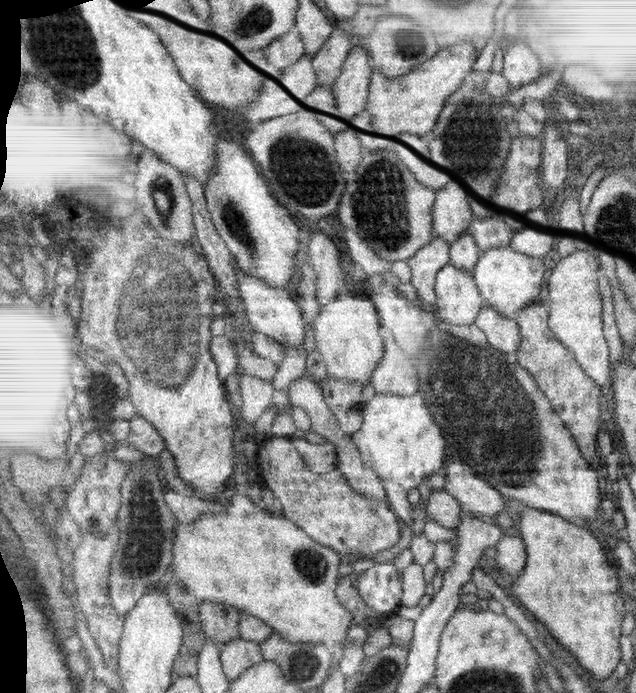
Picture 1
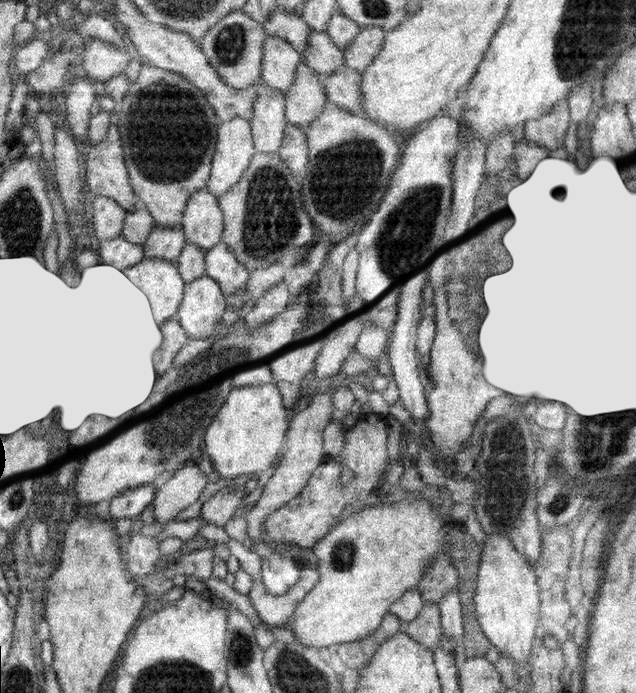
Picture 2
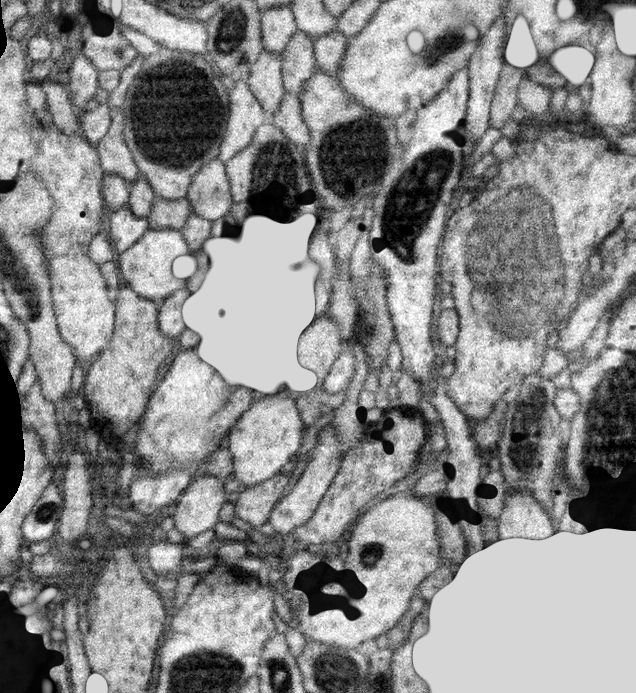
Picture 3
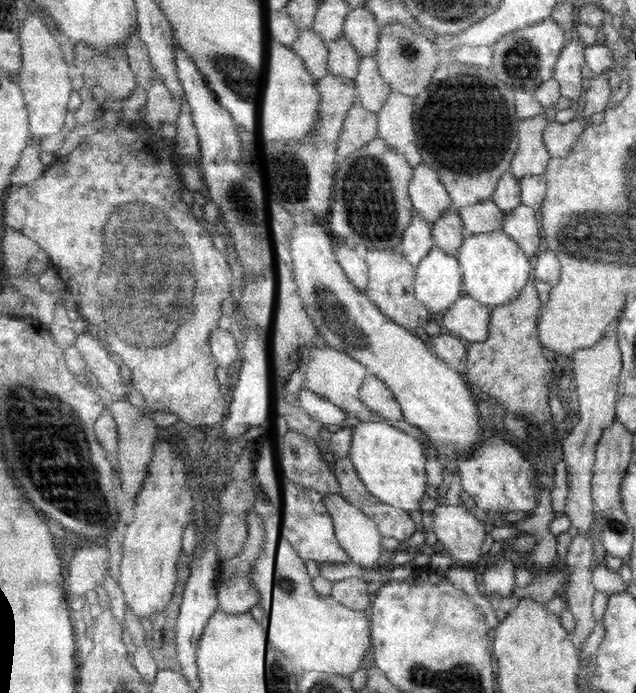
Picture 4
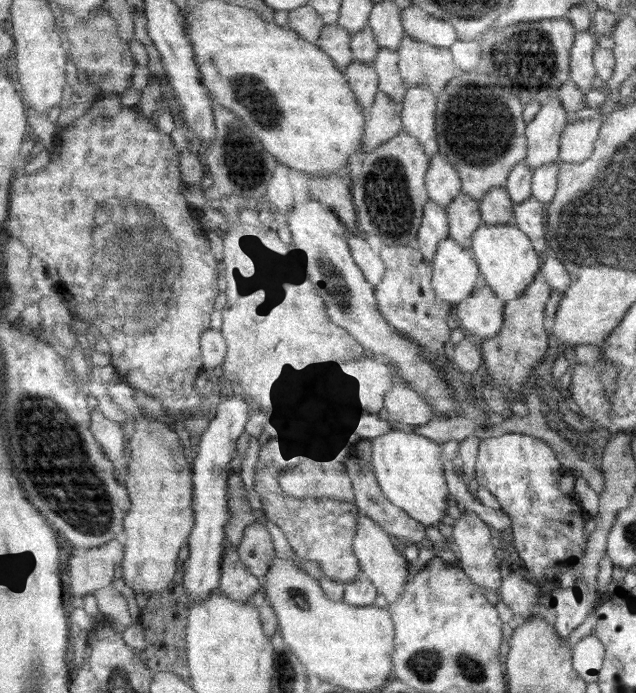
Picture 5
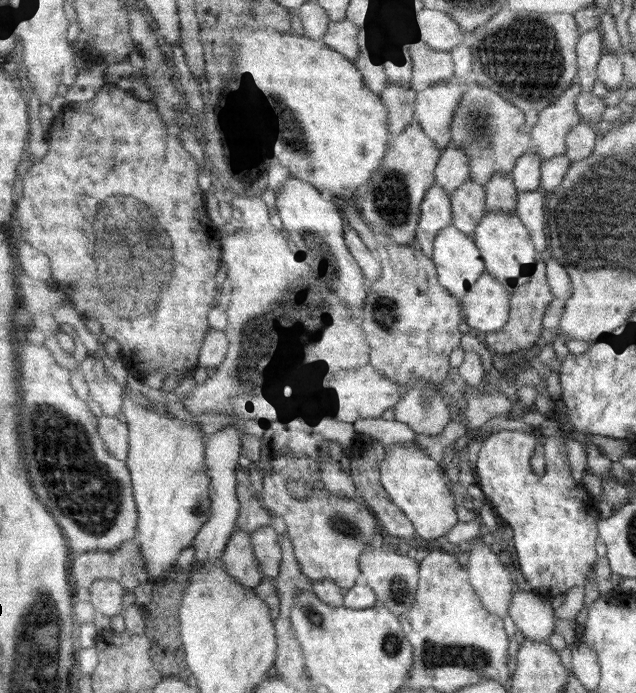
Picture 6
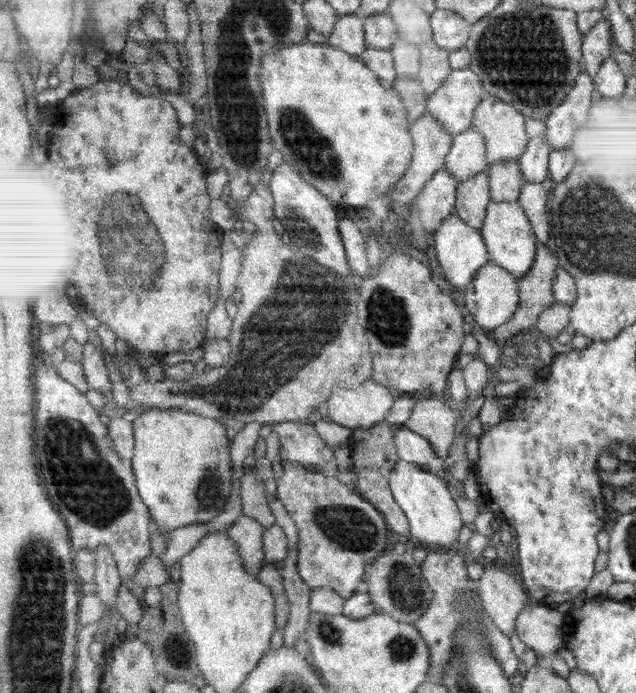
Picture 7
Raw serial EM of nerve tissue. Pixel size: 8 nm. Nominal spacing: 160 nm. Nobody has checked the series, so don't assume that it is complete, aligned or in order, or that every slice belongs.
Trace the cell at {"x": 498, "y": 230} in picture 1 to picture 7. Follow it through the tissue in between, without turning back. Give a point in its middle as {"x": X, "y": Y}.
{"x": 507, "y": 181}

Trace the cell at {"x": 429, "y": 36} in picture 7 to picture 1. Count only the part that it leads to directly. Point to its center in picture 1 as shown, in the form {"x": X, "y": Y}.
{"x": 352, "y": 89}

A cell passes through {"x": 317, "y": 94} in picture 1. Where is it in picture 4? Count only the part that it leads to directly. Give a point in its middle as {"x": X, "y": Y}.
{"x": 345, "y": 60}

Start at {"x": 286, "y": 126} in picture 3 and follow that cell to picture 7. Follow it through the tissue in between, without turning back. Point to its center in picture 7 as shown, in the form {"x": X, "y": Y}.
{"x": 415, "y": 96}

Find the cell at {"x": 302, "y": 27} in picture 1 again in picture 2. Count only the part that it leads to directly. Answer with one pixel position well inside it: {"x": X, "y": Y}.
{"x": 315, "y": 12}

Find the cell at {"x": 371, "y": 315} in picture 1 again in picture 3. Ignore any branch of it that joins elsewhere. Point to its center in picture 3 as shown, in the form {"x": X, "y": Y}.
{"x": 306, "y": 358}

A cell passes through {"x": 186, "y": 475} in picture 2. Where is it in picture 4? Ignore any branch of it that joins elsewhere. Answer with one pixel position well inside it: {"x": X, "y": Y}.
{"x": 462, "y": 536}

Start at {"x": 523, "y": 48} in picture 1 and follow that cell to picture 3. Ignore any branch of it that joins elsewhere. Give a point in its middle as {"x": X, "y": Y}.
{"x": 101, "y": 45}

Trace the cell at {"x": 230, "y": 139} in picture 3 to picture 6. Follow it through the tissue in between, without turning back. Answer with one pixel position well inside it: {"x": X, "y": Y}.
{"x": 437, "y": 106}

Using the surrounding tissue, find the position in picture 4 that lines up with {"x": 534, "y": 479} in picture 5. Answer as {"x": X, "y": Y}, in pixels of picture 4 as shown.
{"x": 524, "y": 479}

